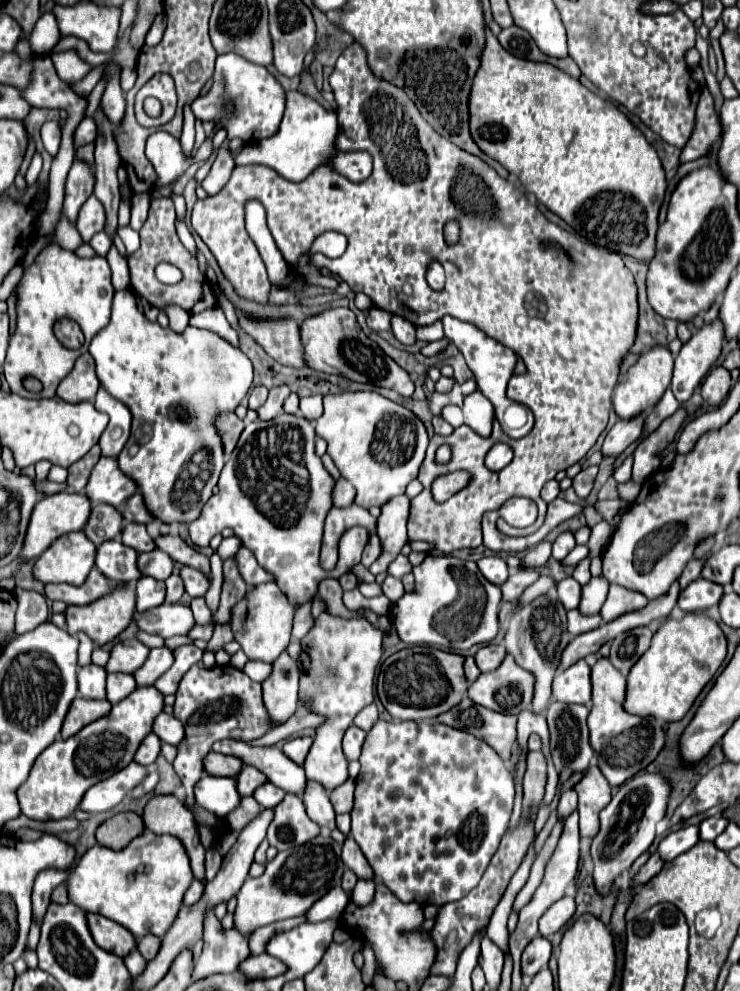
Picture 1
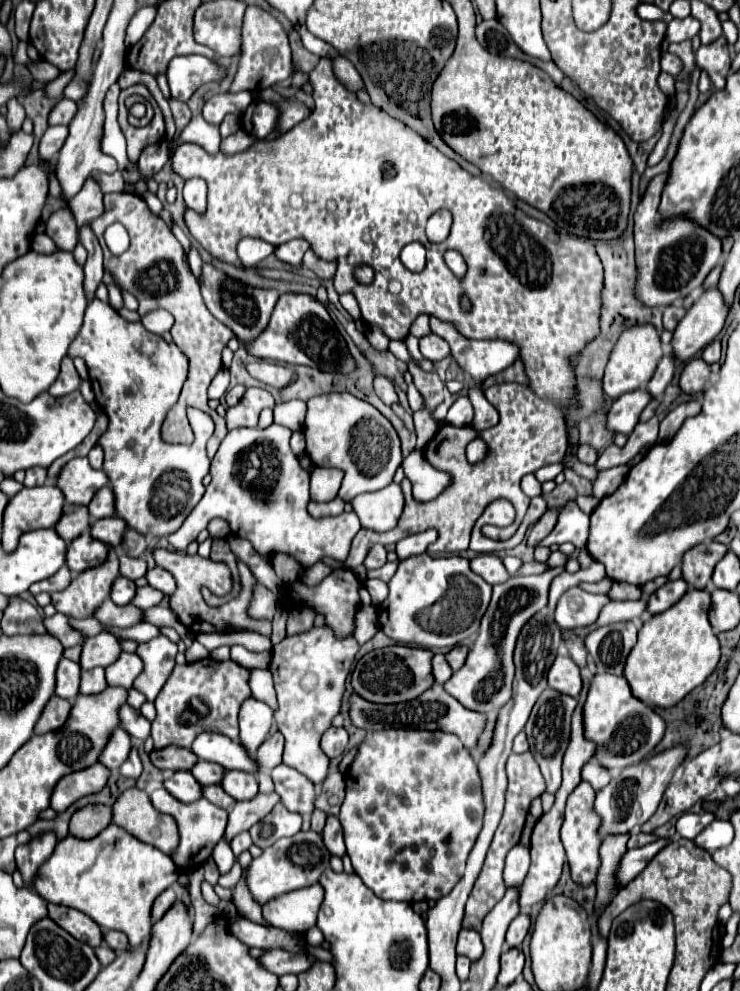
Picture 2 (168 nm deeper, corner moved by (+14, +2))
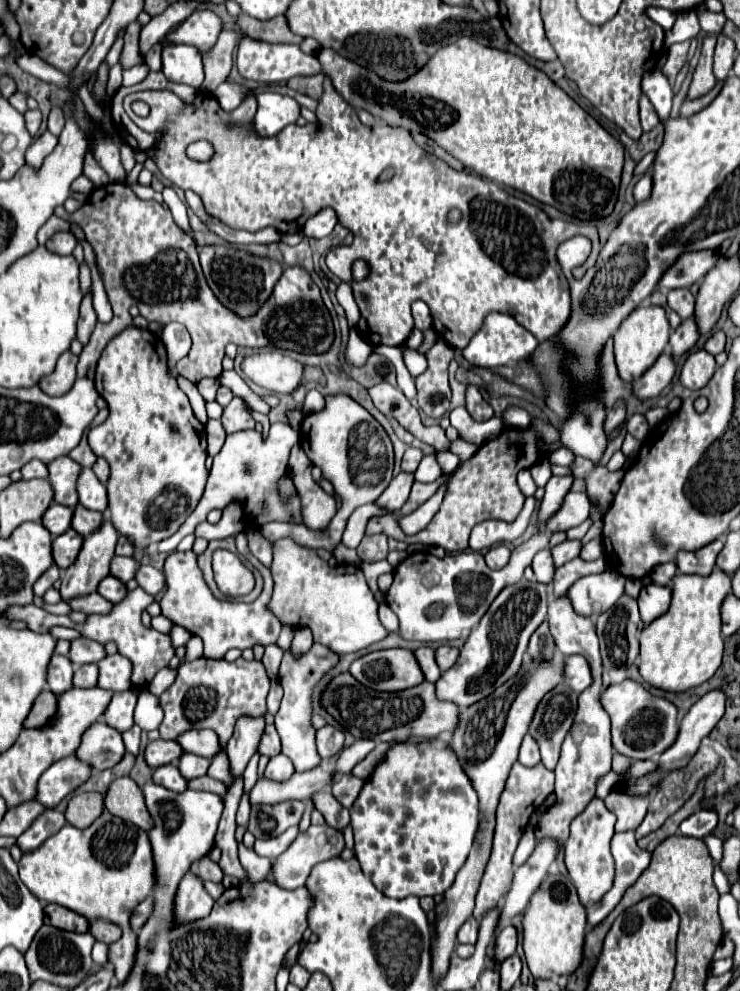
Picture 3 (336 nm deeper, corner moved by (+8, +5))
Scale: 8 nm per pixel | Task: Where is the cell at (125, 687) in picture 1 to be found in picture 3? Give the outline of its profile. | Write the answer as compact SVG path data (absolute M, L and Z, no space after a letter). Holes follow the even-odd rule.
M91 663L83 667L75 667L73 685L75 687L95 687L97 685L97 665Z

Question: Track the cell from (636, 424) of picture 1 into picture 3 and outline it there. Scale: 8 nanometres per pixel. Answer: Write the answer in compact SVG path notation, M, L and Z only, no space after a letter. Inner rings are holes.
M661 353L661 357L651 365L651 369L647 369L635 383L635 395L639 399L647 399L647 397L655 397L659 395L673 379L675 375L675 359L671 353Z

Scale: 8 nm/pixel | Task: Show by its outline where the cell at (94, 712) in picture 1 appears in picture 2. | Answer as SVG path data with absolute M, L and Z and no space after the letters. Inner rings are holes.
M53 696L47 702L47 706L45 706L45 710L35 726L35 734L47 734L47 732L59 730L59 726L65 724L65 718L69 716L69 706L71 706L69 700Z

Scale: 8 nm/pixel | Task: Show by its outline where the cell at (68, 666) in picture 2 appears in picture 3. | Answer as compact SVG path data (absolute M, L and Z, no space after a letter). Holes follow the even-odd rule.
M53 655L51 663L47 665L47 685L55 695L61 695L71 687L73 665L67 661L65 655Z

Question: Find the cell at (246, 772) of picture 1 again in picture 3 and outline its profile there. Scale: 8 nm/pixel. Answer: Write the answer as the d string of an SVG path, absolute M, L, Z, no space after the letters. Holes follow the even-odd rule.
M183 753L177 767L185 779L195 779L195 777L201 777L207 773L207 765L209 765L209 759L203 759L203 757L191 755L191 753Z

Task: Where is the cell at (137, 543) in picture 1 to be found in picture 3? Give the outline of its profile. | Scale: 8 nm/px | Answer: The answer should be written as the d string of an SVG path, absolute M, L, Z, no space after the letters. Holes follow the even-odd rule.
M77 505L73 511L73 519L71 519L71 529L75 529L81 537L91 535L91 531L95 531L101 523L101 513L99 511L87 511L83 505Z

